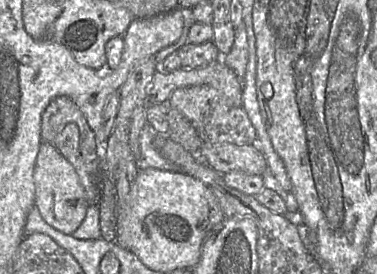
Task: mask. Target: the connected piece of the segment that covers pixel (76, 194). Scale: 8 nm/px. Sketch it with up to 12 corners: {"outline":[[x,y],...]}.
{"outline":[[42,142],[34,205],[54,229],[72,235],[89,206],[74,167]]}

